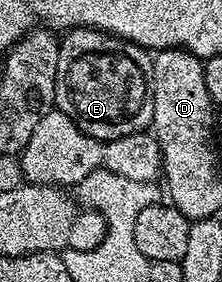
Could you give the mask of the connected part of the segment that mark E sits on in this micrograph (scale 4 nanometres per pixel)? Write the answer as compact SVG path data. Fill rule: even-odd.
M73 27L61 36L58 55L58 74L55 77L55 99L60 110L92 138L112 140L136 132L147 132L152 126L152 55L136 43L124 39L110 41L110 35L92 27ZM84 39L100 39L100 47L84 47ZM92 63L100 63L100 71L116 71L116 79L100 79L100 87L92 87Z

